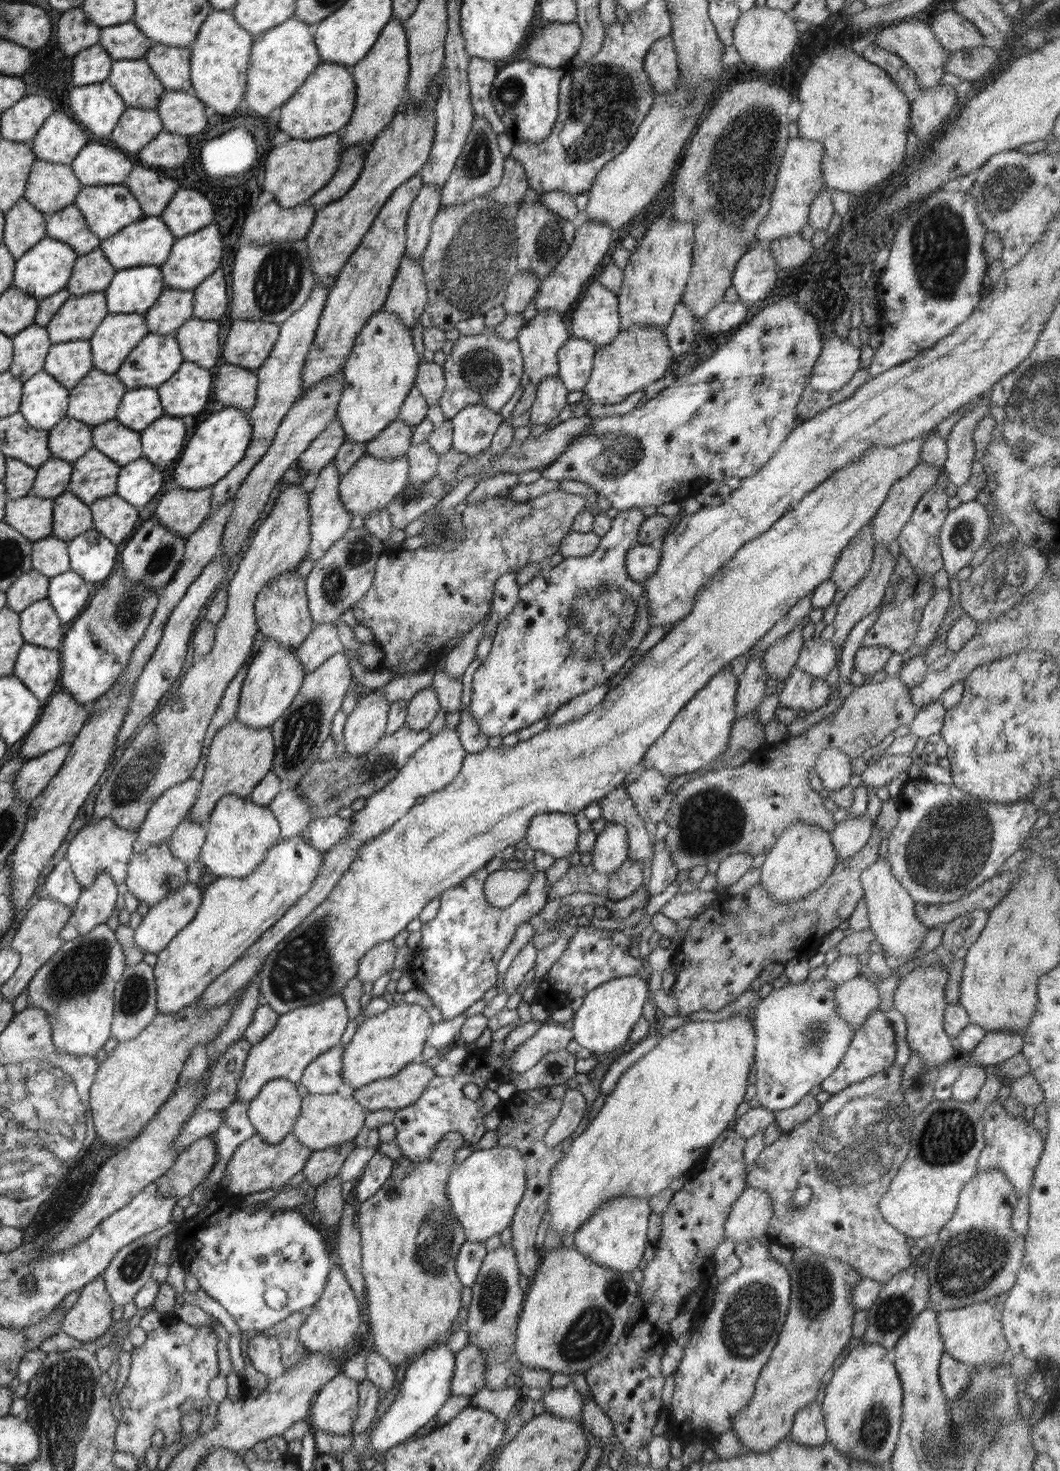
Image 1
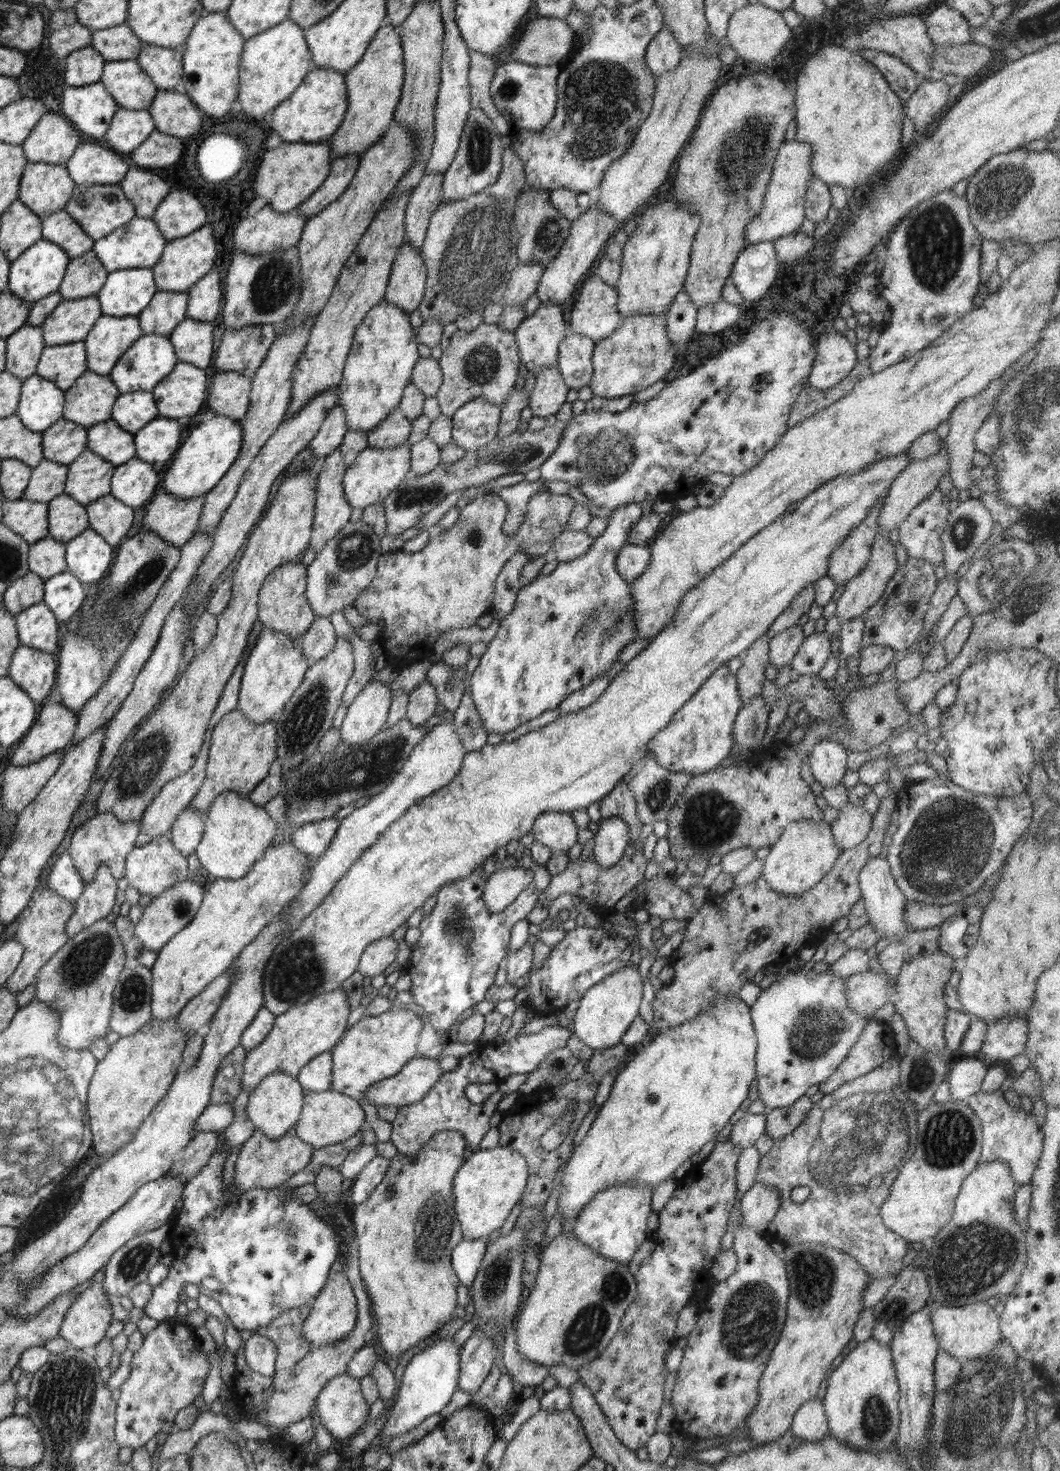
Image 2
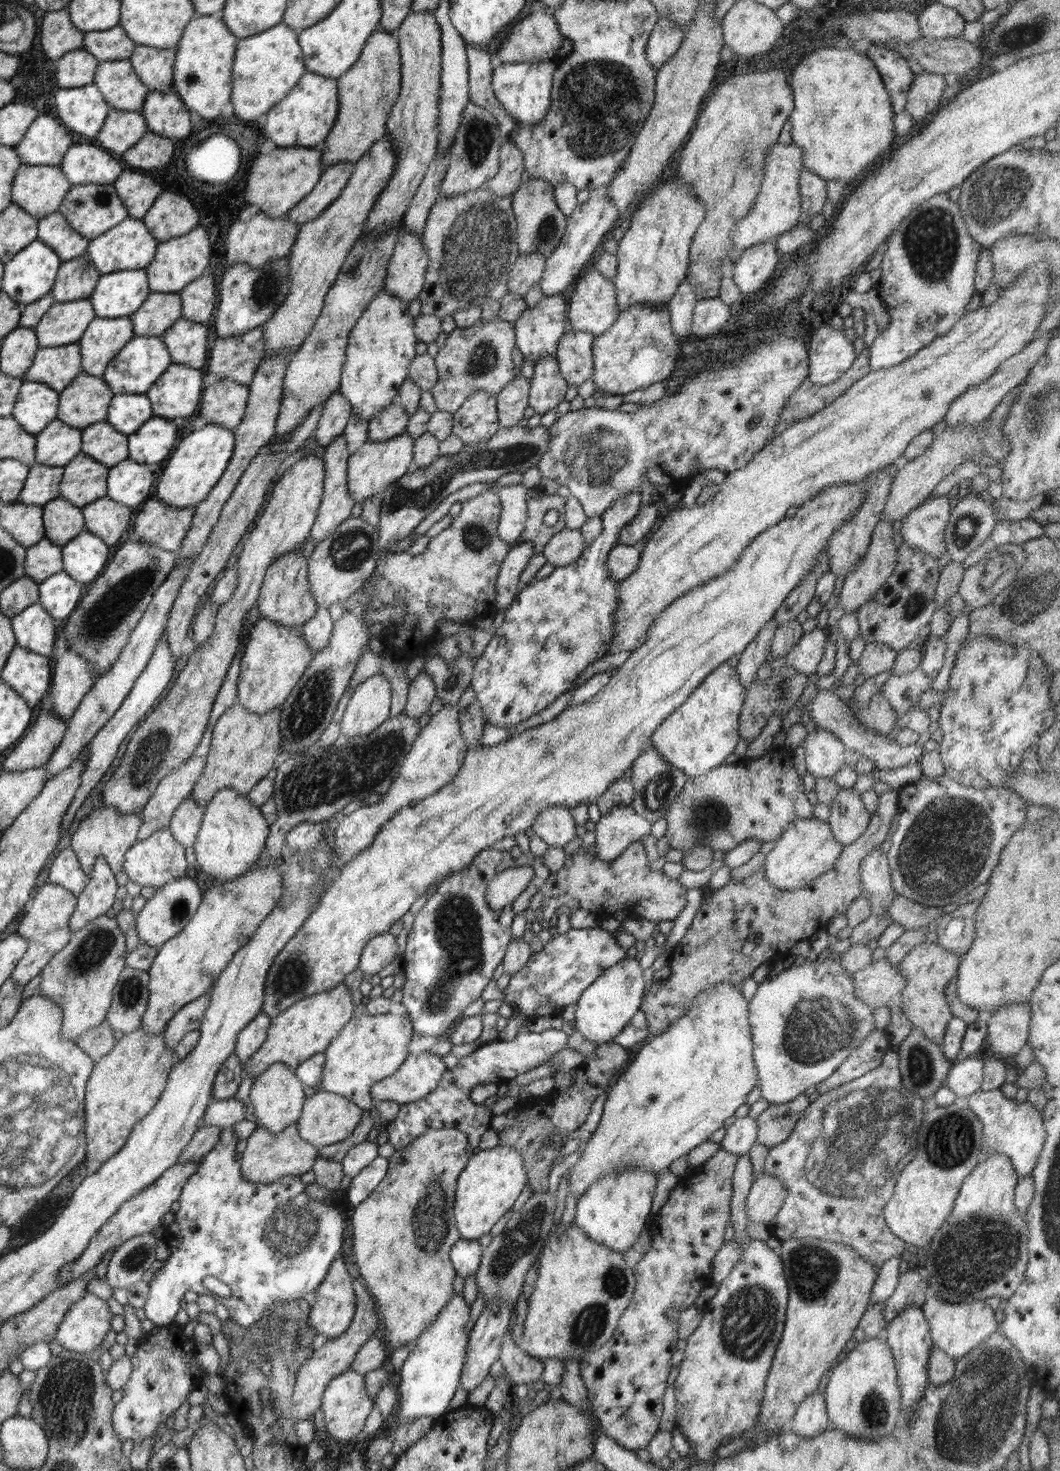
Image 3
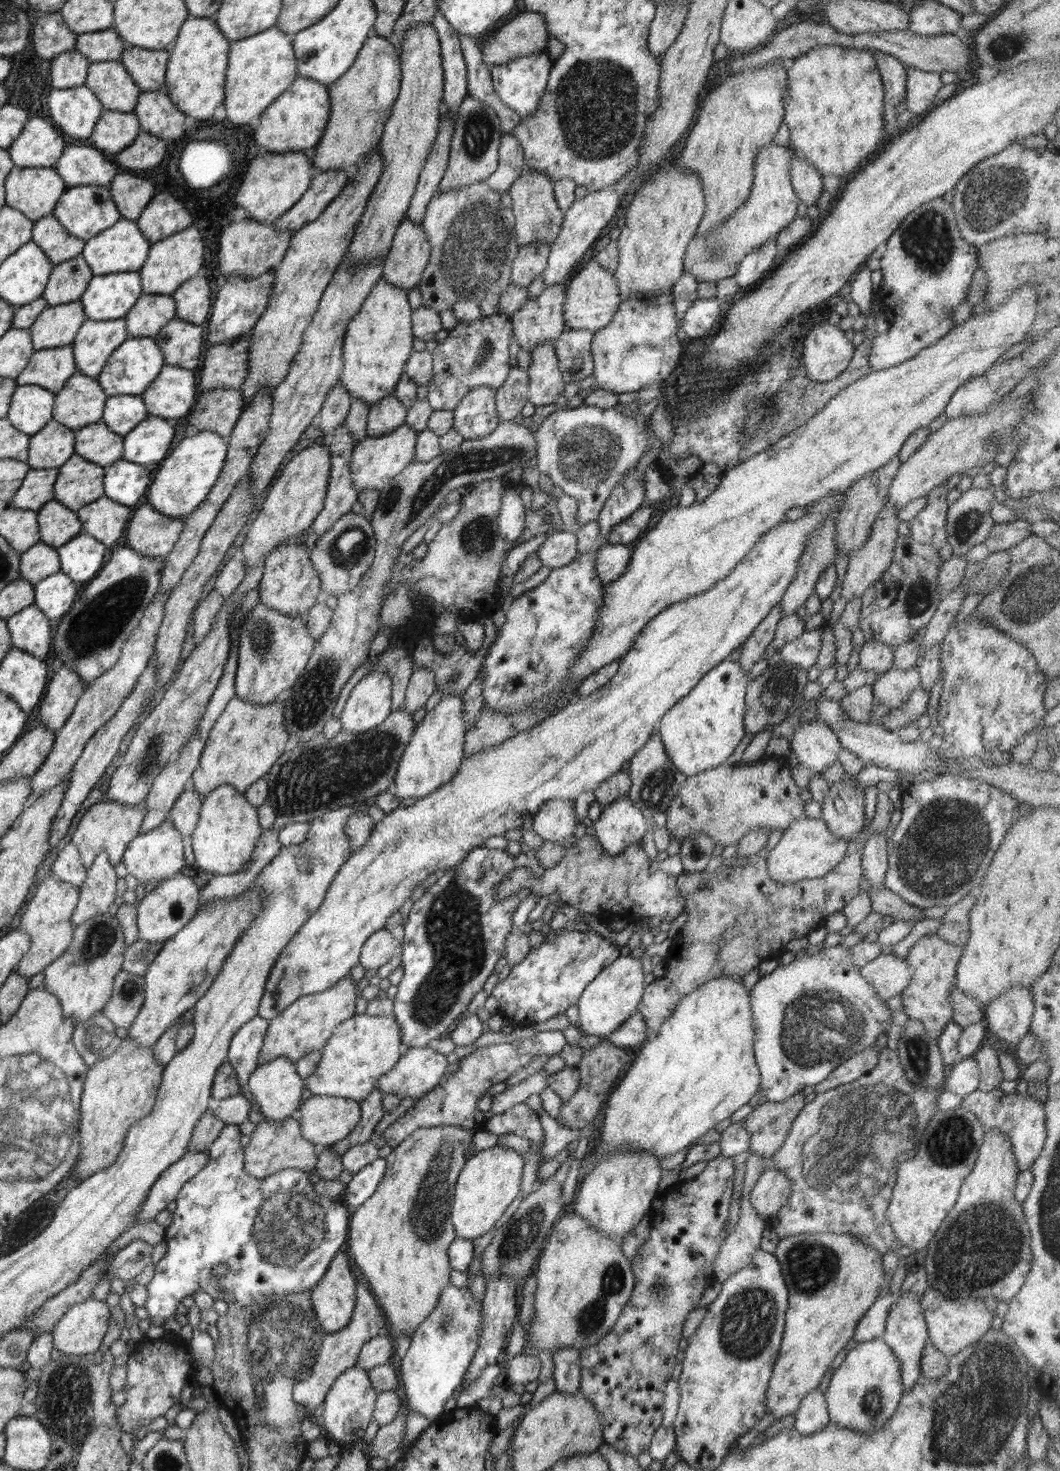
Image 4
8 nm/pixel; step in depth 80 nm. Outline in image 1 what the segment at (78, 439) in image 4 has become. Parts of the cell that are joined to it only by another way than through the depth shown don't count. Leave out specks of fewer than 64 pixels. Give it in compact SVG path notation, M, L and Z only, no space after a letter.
M116 419L94 425L93 447L121 467L142 457L140 433L132 431Z

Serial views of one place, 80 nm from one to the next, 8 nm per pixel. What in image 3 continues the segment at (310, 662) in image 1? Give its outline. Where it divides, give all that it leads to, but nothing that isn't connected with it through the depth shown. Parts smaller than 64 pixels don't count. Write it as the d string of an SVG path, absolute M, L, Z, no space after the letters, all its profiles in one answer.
M317 607L315 616L312 616L301 628L304 644L310 648L310 652L322 652L330 644L330 635L335 623L327 608Z

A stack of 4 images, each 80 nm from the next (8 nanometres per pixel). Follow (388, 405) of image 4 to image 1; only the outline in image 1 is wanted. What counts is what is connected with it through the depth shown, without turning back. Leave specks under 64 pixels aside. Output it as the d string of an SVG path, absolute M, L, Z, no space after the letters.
M394 420L386 430L367 442L366 454L389 461L405 454L411 445L413 428L402 420Z

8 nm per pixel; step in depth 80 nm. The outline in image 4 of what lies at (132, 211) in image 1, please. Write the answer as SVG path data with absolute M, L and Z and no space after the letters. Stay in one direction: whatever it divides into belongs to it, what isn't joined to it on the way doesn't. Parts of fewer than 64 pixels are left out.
M88 185L67 187L54 208L54 217L76 238L88 240L122 219L108 186Z

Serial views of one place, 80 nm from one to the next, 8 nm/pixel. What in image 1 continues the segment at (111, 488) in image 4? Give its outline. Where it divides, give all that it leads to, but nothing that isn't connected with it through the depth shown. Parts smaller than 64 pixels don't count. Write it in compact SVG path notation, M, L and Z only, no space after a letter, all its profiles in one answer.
M140 457L121 467L115 494L136 507L146 505L162 488L162 469Z

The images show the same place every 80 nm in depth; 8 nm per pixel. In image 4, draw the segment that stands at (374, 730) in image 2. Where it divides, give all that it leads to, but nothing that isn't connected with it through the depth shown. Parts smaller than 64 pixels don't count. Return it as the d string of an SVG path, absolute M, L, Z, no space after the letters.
M371 670L350 692L339 719L345 731L357 734L380 726L391 712L390 678Z

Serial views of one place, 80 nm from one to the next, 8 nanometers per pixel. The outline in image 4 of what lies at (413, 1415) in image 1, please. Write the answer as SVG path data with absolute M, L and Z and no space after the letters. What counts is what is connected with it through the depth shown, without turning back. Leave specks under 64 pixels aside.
M450 1284L441 1290L438 1304L411 1334L410 1347L400 1361L404 1394L406 1394L406 1405L403 1407L405 1412L416 1411L426 1419L435 1418L443 1412L444 1405L452 1397L454 1390L462 1384L465 1373L474 1358L479 1332L483 1325L482 1309L481 1302L477 1301L473 1292L467 1287Z

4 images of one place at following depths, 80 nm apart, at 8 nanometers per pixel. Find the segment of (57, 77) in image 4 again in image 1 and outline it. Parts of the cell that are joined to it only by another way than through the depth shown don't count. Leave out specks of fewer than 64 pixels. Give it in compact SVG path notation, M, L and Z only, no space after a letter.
M98 44L77 52L73 56L71 72L74 86L81 87L107 80L113 62L108 52Z

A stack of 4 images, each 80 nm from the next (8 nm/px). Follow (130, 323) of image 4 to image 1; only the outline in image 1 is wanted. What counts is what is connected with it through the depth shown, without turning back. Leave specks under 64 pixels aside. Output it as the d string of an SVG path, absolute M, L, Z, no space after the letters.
M166 288L144 313L148 332L170 335L193 317L194 290Z

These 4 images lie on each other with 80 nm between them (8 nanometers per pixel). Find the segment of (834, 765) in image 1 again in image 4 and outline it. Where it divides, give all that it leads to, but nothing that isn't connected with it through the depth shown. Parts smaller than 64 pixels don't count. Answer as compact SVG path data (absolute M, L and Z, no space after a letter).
M820 719L809 722L799 722L789 748L796 753L796 757L812 774L820 775L839 760L839 753L843 746L837 734Z

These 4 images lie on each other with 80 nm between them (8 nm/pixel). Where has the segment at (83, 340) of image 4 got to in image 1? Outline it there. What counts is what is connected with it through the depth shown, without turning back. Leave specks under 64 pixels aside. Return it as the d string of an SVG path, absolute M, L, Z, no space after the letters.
M132 312L130 314L108 314L100 322L89 343L92 351L93 368L101 370L106 374L115 373L126 360L130 351L148 334L145 315Z

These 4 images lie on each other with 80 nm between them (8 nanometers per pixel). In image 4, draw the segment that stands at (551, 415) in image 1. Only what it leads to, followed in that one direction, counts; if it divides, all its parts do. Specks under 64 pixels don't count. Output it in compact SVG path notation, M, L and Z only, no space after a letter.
M552 343L537 344L530 355L527 368L529 376L529 401L534 406L546 406L555 403L564 394L565 380L559 371L555 345Z

